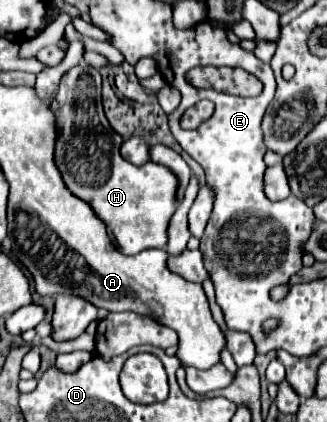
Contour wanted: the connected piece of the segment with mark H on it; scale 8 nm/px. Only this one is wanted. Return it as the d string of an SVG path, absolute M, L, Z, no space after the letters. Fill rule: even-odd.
M80 62L62 76L56 96L56 120L60 120L56 166L68 190L96 208L120 252L138 254L148 248L166 248L168 224L178 206L178 176L152 160L144 166L134 166L120 156L120 136L104 134L100 88L100 72L86 62Z

